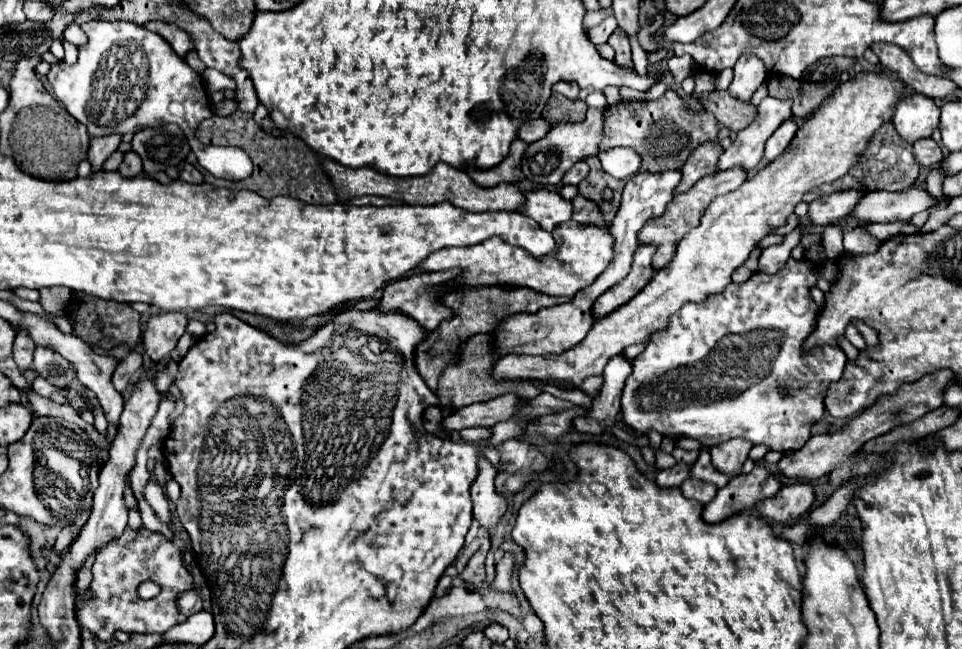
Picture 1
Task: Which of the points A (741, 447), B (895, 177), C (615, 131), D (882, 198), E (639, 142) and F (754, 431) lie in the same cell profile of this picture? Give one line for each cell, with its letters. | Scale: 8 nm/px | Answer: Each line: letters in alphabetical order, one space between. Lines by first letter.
A
B
C E
D
F

